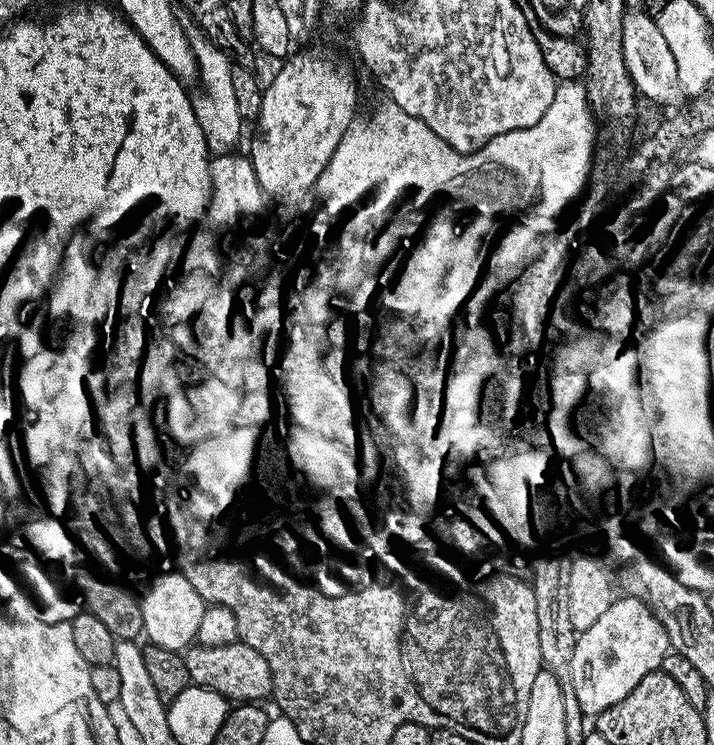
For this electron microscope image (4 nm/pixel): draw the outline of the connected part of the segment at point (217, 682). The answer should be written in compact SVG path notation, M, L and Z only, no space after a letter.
M243 642L221 648L192 646L183 653L188 679L197 688L209 688L222 694L230 702L254 704L267 701L272 694L272 671L258 650Z

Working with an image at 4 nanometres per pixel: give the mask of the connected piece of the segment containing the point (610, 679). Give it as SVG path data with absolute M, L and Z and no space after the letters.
M632 596L613 599L610 610L606 610L606 614L602 614L602 618L598 618L598 622L590 626L590 630L577 635L574 658L567 671L567 675L572 676L570 695L576 699L585 717L594 718L602 714L602 710L610 710L614 702L622 702L622 698L626 698L626 694L630 694L630 690L634 690L634 686L638 686L638 682L642 682L646 674L661 667L664 656L669 652L666 630L643 602L633 599Z

